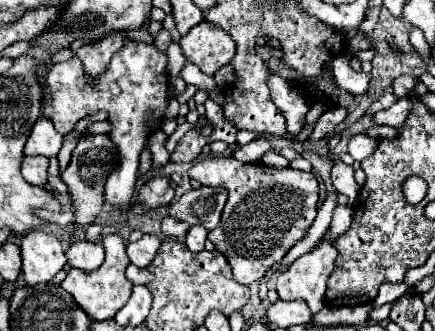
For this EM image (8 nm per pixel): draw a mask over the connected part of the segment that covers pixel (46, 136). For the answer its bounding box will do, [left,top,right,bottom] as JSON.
[25,117,63,157]

